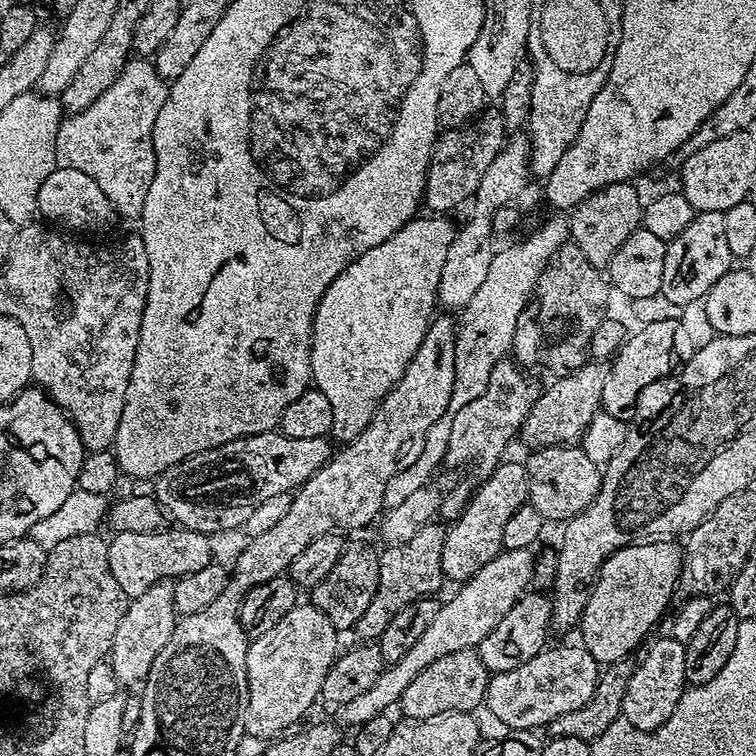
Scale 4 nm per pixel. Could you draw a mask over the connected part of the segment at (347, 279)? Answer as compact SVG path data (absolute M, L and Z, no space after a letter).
M444 214L424 215L428 216L422 217L423 215L421 215L419 218L413 218L406 226L402 226L402 230L390 234L390 238L386 238L386 242L366 250L366 254L362 254L357 260L350 262L350 266L346 266L346 270L342 270L342 274L338 274L338 278L334 278L334 282L330 282L326 294L322 294L322 298L318 302L318 310L314 314L312 323L312 349L310 350L312 384L319 392L326 394L327 400L330 401L330 406L334 410L334 422L330 436L333 441L339 442L341 445L349 444L351 440L358 438L358 434L362 434L362 430L366 430L366 426L370 426L370 418L374 418L374 414L386 398L386 394L390 394L392 387L400 381L406 366L410 366L410 358L414 358L414 354L418 354L418 346L422 346L422 338L428 327L432 325L434 313L438 308L436 299L438 278L442 278L442 265L446 263L446 250L450 250L450 242L454 242L457 225L451 224L448 221L449 217Z

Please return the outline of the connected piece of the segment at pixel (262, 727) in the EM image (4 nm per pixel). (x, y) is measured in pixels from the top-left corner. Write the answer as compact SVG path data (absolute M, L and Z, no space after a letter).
M300 602L278 626L249 643L246 654L248 709L244 727L247 735L268 742L299 725L296 723L311 710L312 703L319 701L322 682L336 661L336 637L338 631L322 610L311 602Z

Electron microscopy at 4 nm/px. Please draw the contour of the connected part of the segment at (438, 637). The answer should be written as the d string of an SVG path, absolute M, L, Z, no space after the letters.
M531 549L502 550L486 566L482 566L476 575L465 581L450 600L437 607L433 622L426 633L411 647L409 653L397 664L385 667L374 686L366 690L361 697L354 698L349 706L340 713L351 726L365 724L370 718L383 715L390 706L395 707L405 690L417 678L422 670L448 654L462 649L479 647L483 638L502 622L503 615L523 597L531 585L535 555Z

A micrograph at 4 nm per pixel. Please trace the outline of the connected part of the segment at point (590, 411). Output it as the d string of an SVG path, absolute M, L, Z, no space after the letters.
M585 362L582 367L575 368L567 374L557 375L557 380L549 388L545 387L539 398L534 402L526 422L521 426L518 433L519 439L529 444L529 449L554 448L560 445L572 446L584 435L586 426L590 426L590 418L602 411L602 390L606 390L606 378L608 377L609 365L604 362Z

